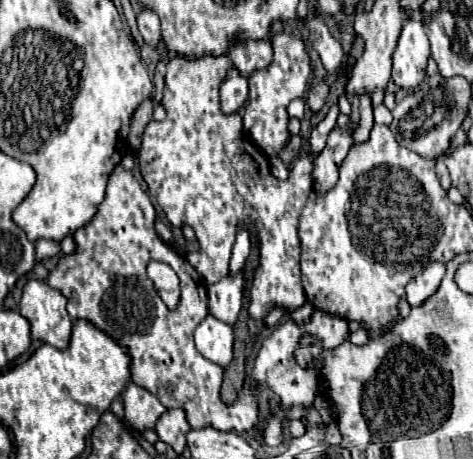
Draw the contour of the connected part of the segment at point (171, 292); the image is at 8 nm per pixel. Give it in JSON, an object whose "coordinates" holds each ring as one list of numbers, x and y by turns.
{"coordinates":[[151,262,151,264,147,264,147,276,153,282,161,300,167,304,167,308,175,310,179,304,181,288,179,288,179,278,173,272,173,268,163,262]]}

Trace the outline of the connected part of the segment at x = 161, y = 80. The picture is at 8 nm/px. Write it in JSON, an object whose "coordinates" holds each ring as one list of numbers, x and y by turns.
{"coordinates":[[159,62,157,68,155,68,155,74,153,74,153,100,155,102,161,102,163,98,163,86,165,86,165,64]]}

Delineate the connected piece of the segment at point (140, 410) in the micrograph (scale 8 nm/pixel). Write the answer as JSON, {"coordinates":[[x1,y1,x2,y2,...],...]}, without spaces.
{"coordinates":[[129,382,129,386,123,392,123,406,125,406,125,418,127,422,143,432,147,428,155,428,155,422,167,408,159,402,159,398,145,388,137,386,135,382]]}

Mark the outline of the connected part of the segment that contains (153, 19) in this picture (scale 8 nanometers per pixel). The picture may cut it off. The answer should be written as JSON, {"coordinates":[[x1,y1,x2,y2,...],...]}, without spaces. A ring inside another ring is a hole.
{"coordinates":[[143,8,137,14,137,24,139,24,139,32,145,38,145,44,149,46,157,46,161,42,161,26,159,26,159,18,155,12]]}

